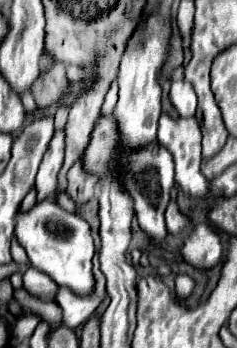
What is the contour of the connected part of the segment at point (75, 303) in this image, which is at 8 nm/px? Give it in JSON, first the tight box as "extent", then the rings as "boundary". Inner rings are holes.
{"extent":[56,250,106,329],"boundary":[[[96,250],[92,259],[93,273],[96,281],[96,293],[90,297],[76,297],[70,289],[60,289],[56,303],[64,309],[64,325],[70,329],[80,329],[98,309],[106,297],[106,278],[100,269],[99,252]]]}

